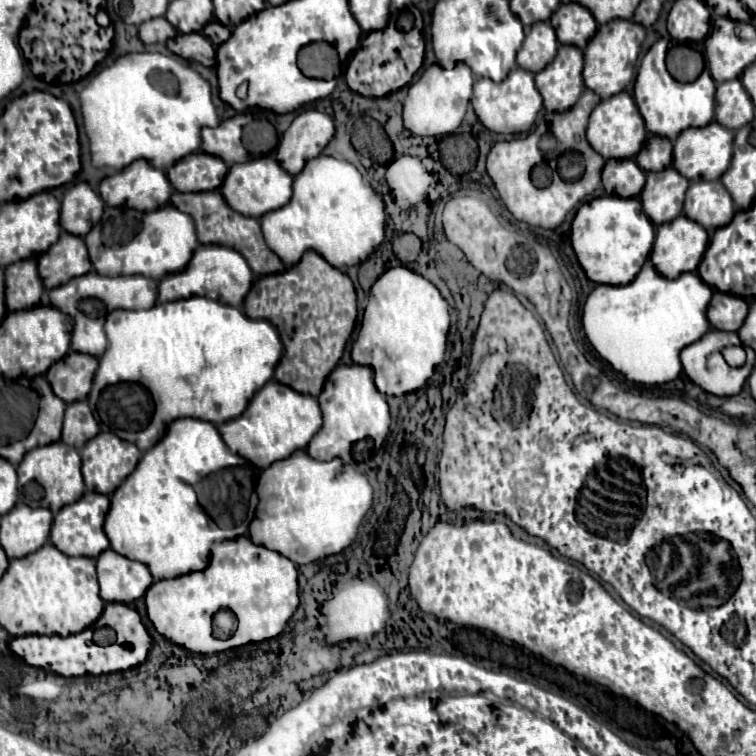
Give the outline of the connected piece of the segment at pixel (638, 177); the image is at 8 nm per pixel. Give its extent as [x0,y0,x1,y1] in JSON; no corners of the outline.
[602,160,644,198]

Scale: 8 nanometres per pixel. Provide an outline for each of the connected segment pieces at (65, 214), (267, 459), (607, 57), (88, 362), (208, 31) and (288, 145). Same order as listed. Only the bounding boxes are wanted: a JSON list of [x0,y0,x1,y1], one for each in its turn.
[[60,182,102,236],[218,380,322,468],[582,20,644,98],[46,352,98,404],[202,20,230,46],[276,110,334,176]]

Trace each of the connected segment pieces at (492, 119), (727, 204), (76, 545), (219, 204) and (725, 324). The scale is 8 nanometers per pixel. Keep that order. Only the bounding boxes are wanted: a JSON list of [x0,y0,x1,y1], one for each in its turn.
[[472,68,542,134],[684,180,736,228],[50,492,110,558],[170,190,284,276],[708,292,748,332]]

